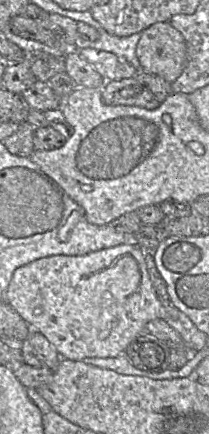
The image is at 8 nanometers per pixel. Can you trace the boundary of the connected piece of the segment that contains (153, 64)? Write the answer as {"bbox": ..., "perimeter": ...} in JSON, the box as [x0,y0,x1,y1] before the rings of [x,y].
{"bbox":[136,22,186,84],"perimeter":[[[169,22],[156,23],[141,33],[136,48],[136,56],[141,71],[157,75],[172,84],[182,74],[186,66],[186,44],[182,34]]]}

